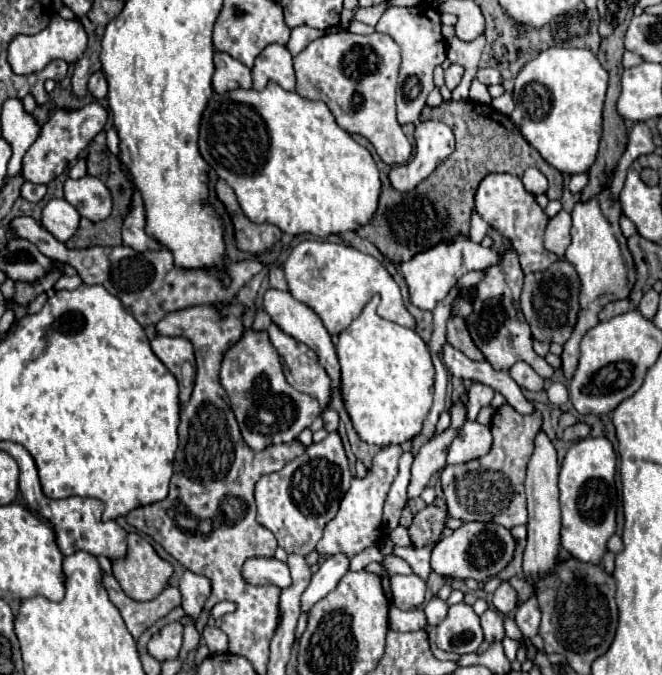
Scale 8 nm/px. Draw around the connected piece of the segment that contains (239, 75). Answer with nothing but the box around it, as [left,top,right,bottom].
[213,51,251,93]

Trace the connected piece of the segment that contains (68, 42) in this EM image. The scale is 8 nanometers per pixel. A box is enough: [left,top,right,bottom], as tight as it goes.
[9,15,87,75]

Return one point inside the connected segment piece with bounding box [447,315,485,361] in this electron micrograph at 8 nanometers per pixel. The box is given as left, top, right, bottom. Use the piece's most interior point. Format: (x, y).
(458, 335)

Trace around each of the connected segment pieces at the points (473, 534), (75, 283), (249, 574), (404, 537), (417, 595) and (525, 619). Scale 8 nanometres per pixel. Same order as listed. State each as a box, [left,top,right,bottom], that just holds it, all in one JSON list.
[[431,523,515,581],[55,275,83,291],[241,557,291,589],[389,525,411,547],[391,575,425,609],[515,593,541,639]]

